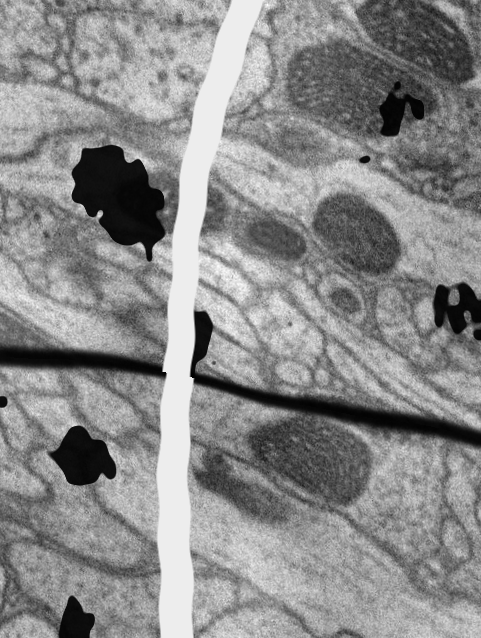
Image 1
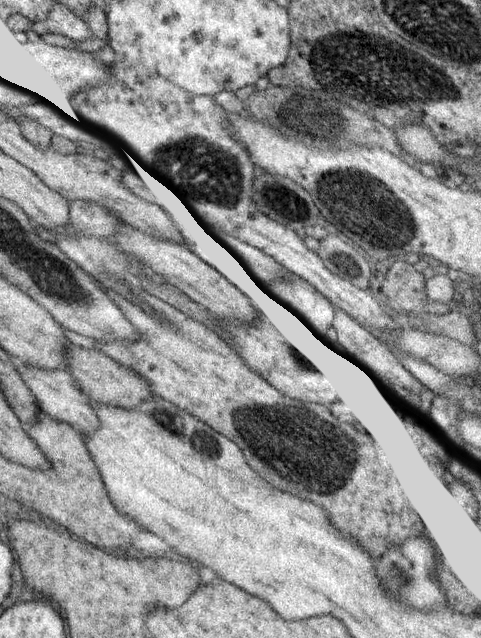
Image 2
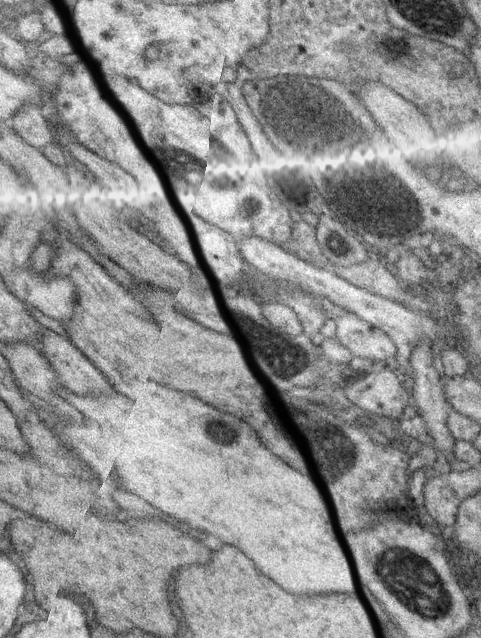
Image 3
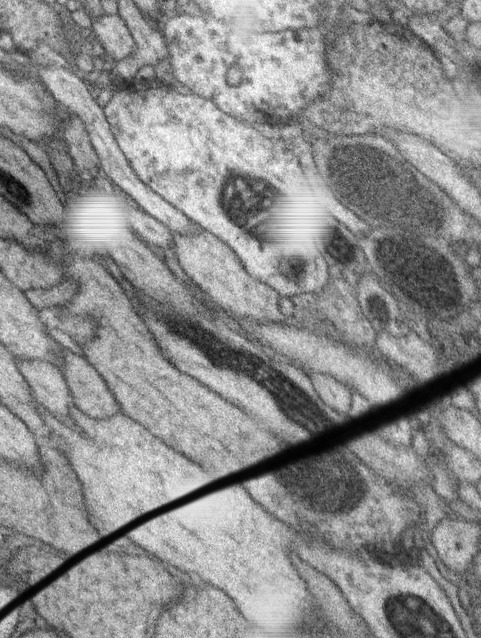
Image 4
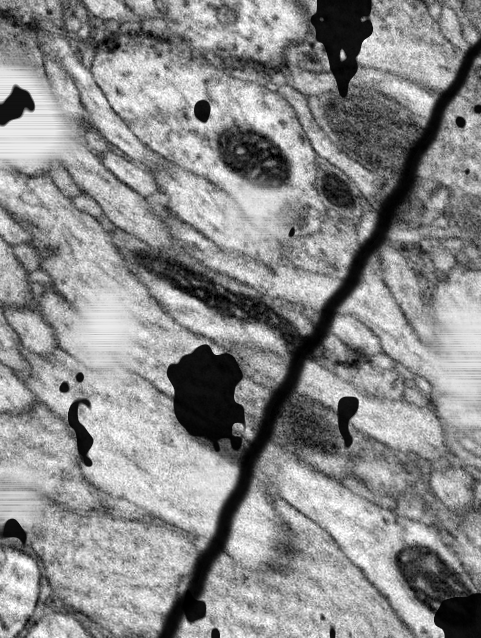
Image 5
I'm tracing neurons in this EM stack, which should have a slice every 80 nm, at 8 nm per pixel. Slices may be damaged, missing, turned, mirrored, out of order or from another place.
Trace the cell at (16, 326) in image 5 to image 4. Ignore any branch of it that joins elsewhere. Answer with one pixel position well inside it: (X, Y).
(46, 382)

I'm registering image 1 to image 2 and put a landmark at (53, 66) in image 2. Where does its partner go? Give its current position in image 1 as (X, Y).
(13, 104)

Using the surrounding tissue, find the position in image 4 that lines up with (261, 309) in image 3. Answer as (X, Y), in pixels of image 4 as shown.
(309, 377)

